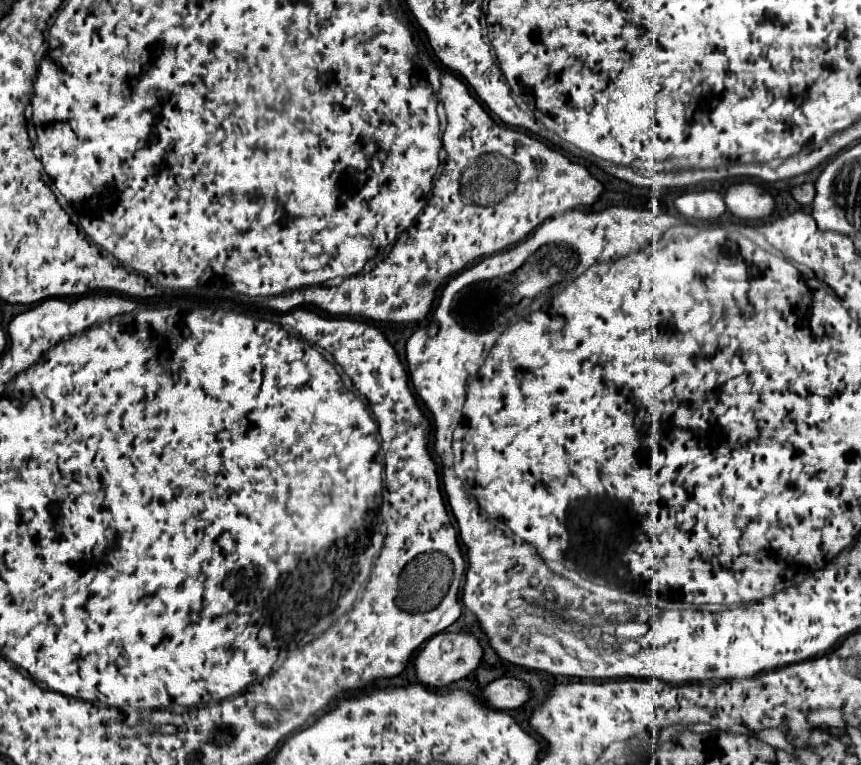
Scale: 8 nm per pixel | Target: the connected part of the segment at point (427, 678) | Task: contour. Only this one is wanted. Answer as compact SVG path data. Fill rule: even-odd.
M442 632L432 636L424 648L420 650L420 654L416 656L416 676L420 682L424 682L426 686L432 688L446 688L448 684L466 678L468 674L472 674L480 662L482 662L484 650L478 642L478 638L474 634L468 632Z

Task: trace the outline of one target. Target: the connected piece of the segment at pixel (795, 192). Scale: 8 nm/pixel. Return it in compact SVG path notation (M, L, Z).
M802 184L802 186L796 186L796 188L792 188L792 196L794 196L794 200L798 202L798 204L802 204L802 206L810 206L812 202L814 202L814 196L816 196L816 188L814 188L814 184Z

